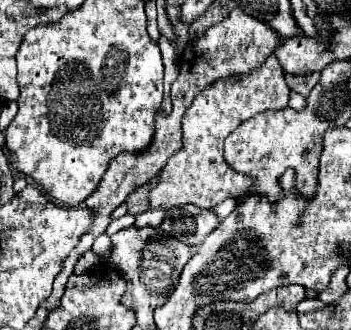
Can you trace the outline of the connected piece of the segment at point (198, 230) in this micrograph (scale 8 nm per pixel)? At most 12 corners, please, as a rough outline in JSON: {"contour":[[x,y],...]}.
{"contour":[[172,207],[160,229],[198,245],[218,227],[214,209]]}

